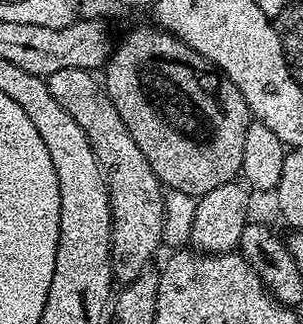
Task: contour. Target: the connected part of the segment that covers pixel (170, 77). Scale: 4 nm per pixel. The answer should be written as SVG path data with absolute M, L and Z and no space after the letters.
M149 25L131 30L125 42L110 52L103 69L105 92L111 103L115 103L119 119L123 119L127 131L131 131L131 139L135 139L139 151L143 151L143 159L151 163L151 171L155 171L162 186L169 191L190 193L193 199L198 199L215 187L238 180L243 163L243 139L251 114L239 87L218 73L199 51L191 51L187 43L166 29Z

